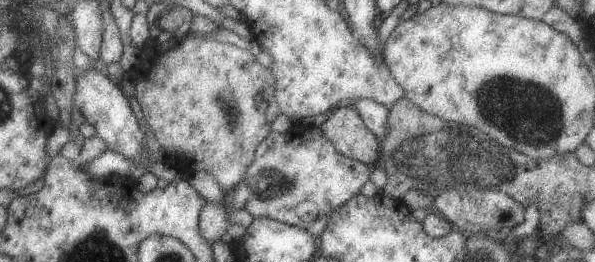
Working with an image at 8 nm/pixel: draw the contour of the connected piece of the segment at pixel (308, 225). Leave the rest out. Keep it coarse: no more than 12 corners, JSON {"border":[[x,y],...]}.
{"border":[[316,126],[273,132],[246,179],[208,202],[201,230],[227,239],[245,208],[320,239],[372,166]]}

